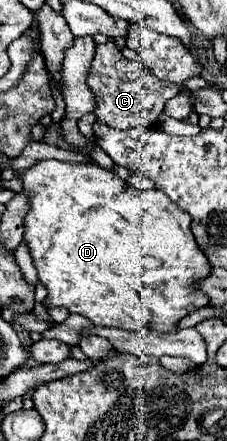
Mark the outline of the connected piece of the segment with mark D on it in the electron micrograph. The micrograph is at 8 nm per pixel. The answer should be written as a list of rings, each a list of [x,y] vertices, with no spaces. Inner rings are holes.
[[[42,159],[36,165],[32,165],[30,169],[18,171],[16,175],[22,179],[22,193],[28,197],[28,203],[30,203],[30,209],[24,217],[24,241],[30,249],[30,257],[38,271],[38,279],[48,291],[46,307],[64,307],[70,313],[80,313],[80,315],[88,317],[94,325],[102,325],[102,327],[120,327],[120,329],[128,329],[128,331],[142,331],[142,329],[174,331],[174,325],[184,315],[188,315],[190,311],[194,311],[198,307],[208,305],[208,297],[200,289],[192,289],[192,283],[196,279],[206,277],[210,273],[208,259],[204,257],[200,247],[194,243],[194,235],[190,231],[190,215],[186,211],[182,211],[176,203],[172,203],[168,199],[168,195],[164,195],[158,189],[140,191],[140,189],[132,187],[128,181],[120,179],[116,173],[112,173],[96,163],[66,163],[66,161],[58,161],[58,159]]]

